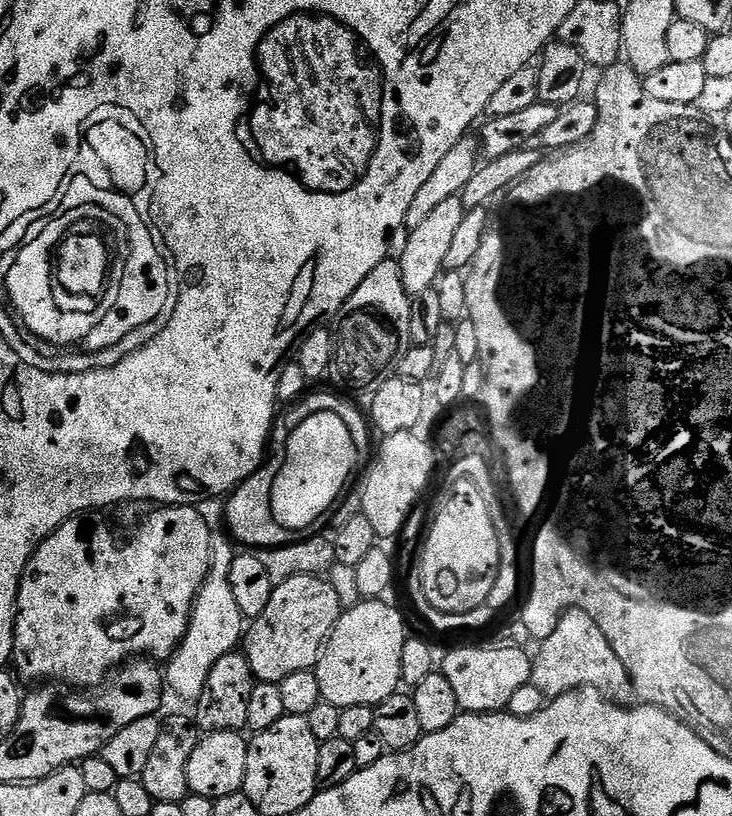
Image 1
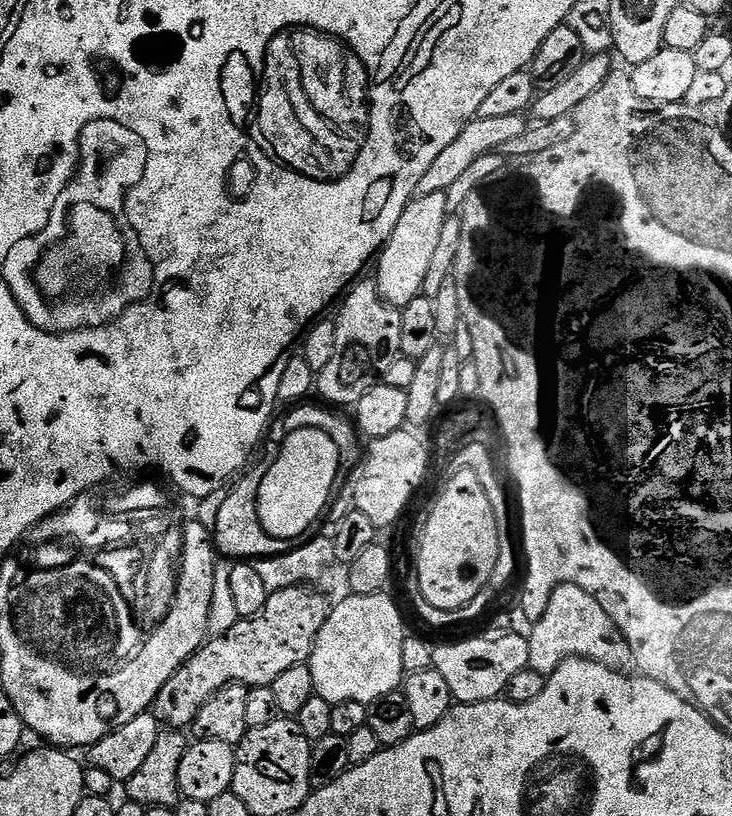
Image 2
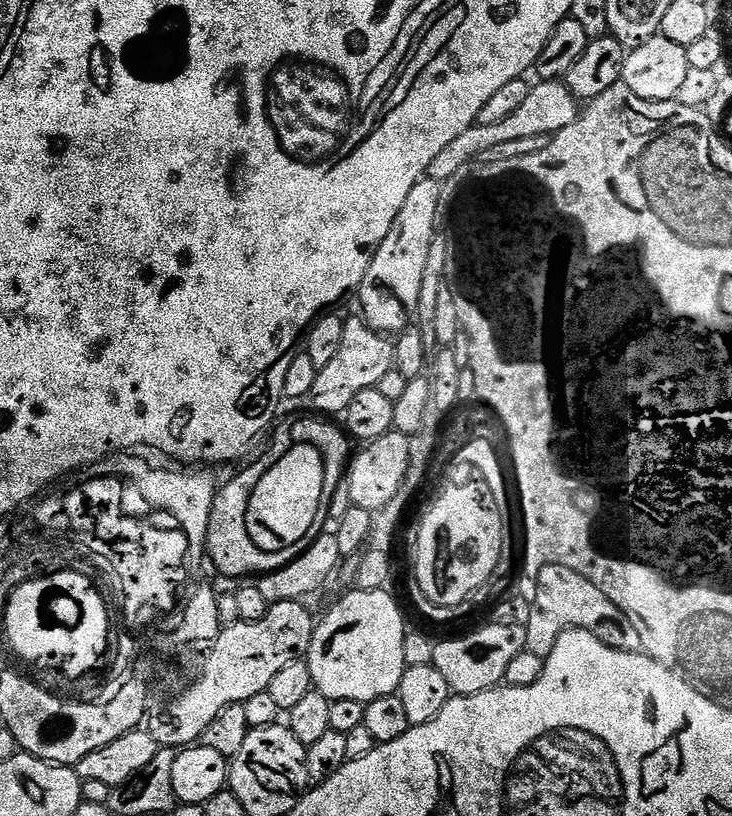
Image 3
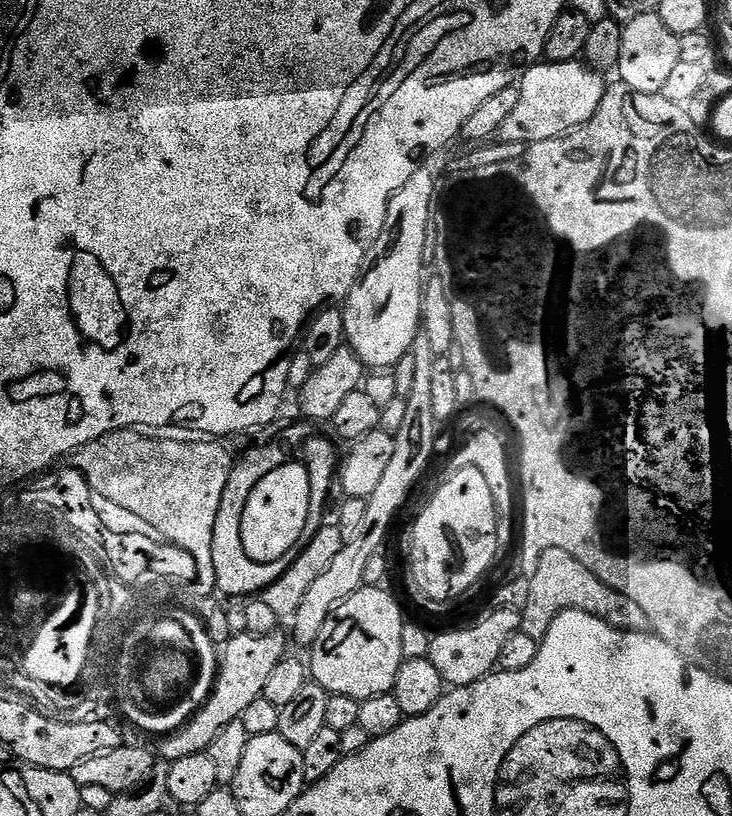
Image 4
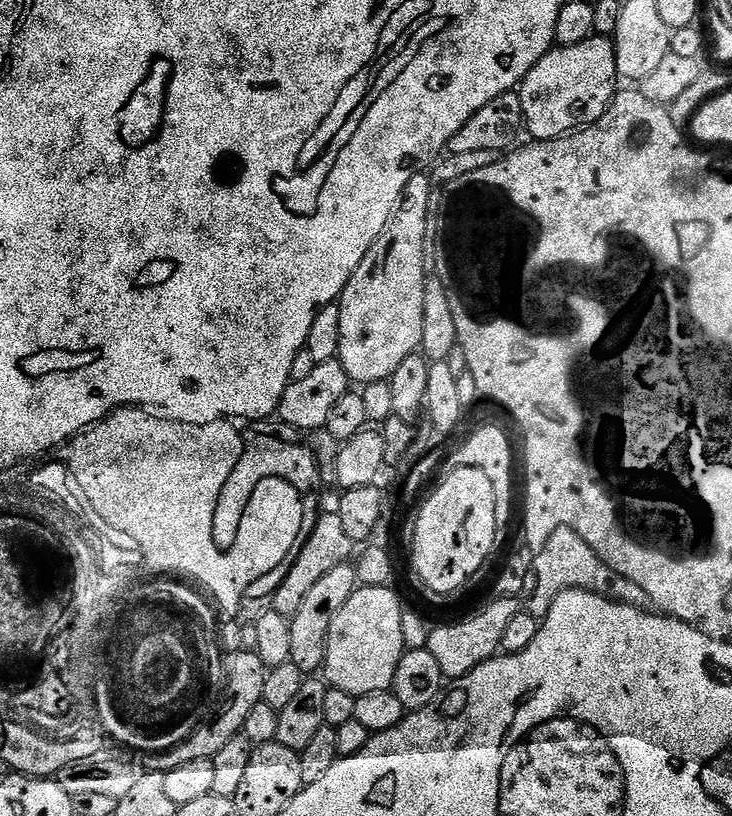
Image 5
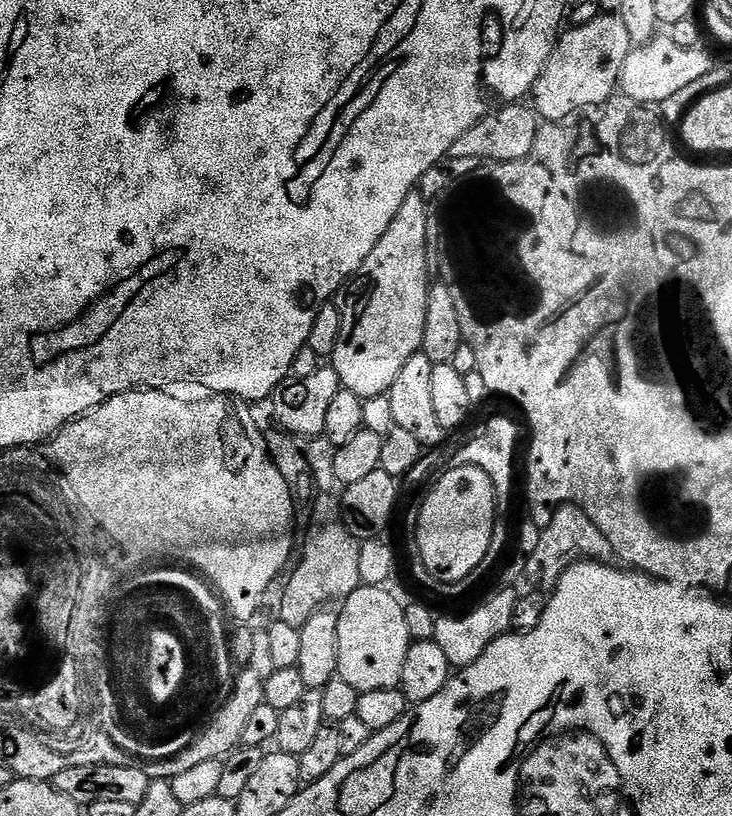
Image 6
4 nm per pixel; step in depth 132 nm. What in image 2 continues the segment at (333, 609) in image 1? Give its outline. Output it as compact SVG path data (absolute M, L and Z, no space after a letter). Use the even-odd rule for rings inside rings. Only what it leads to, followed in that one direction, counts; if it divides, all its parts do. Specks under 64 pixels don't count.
M301 586L290 590L278 590L269 595L266 606L254 617L242 618L226 634L215 636L198 649L183 666L158 690L156 703L150 711L156 717L156 721L168 730L191 729L194 718L198 718L198 710L218 694L228 684L245 684L247 688L266 688L271 686L274 678L279 678L290 666L307 664L312 659L314 642L322 630L330 611L330 600L318 593L312 592L311 587Z

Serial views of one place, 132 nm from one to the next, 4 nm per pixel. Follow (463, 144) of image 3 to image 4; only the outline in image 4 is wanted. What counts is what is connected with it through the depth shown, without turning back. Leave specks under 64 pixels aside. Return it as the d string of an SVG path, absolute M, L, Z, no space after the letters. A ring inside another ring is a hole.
M575 59L557 64L535 64L518 81L518 87L520 93L517 106L508 115L506 122L502 122L498 140L530 145L565 136L590 122L604 97L606 80L596 69L589 68L587 64Z

